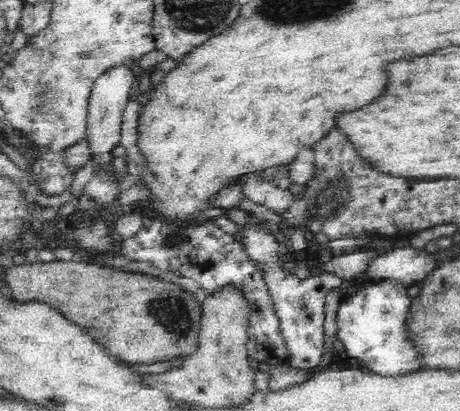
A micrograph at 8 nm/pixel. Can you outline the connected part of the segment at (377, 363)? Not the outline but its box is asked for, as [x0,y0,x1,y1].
[337,281,419,376]

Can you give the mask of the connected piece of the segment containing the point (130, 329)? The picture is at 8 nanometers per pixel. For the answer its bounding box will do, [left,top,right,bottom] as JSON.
[2,261,200,364]

